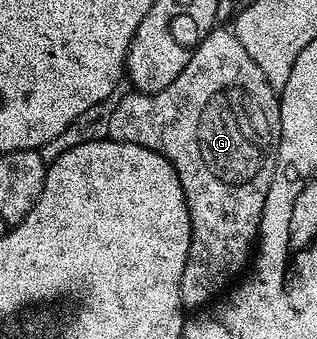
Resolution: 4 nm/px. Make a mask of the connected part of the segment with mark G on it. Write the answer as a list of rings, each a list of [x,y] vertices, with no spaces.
[[[218,26],[198,43],[188,66],[184,66],[172,86],[151,93],[130,90],[111,110],[110,118],[105,121],[109,139],[144,146],[160,154],[174,167],[180,178],[192,222],[188,262],[184,264],[184,274],[180,280],[183,309],[198,310],[209,305],[217,297],[214,295],[242,267],[245,269],[251,263],[258,227],[264,214],[264,202],[268,198],[278,161],[278,98],[279,93],[268,86],[268,78],[264,78],[264,74],[260,74],[260,66],[256,66],[256,62],[248,58],[248,50],[240,46],[233,31]]]

